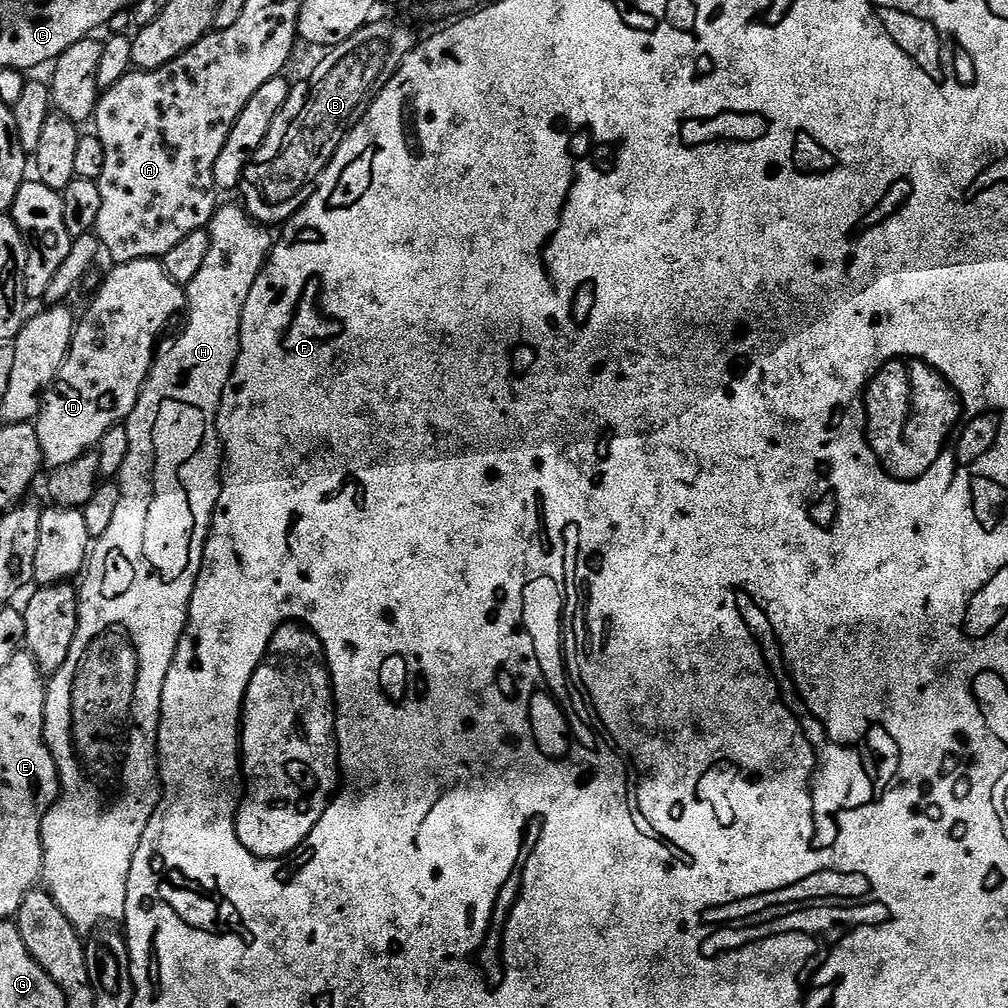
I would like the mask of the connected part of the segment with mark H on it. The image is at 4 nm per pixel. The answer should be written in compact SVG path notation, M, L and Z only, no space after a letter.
M239 203L217 207L212 215L212 222L207 229L210 238L209 252L202 264L201 270L194 275L194 280L186 287L186 317L188 325L184 333L172 344L172 349L164 357L153 363L152 371L148 373L148 380L140 392L134 410L128 416L126 427L130 434L130 454L126 454L126 462L122 466L118 483L120 497L118 511L114 513L114 522L110 522L106 534L102 534L95 541L88 557L87 565L78 584L80 593L80 617L78 630L74 634L74 642L70 646L70 654L66 654L66 662L57 672L51 673L46 684L44 697L44 740L48 743L50 754L56 763L60 775L60 795L55 804L48 809L42 822L40 837L44 847L44 871L42 884L52 895L54 902L66 918L76 927L77 932L87 934L93 928L109 922L123 921L126 910L126 886L130 866L134 862L134 850L138 850L138 842L142 842L142 834L154 814L160 801L160 770L158 767L158 753L156 751L156 736L160 732L160 707L162 706L162 686L166 686L166 674L170 670L170 662L174 662L176 647L180 636L188 624L188 607L190 598L194 594L196 579L202 566L204 544L208 541L208 530L212 527L212 515L220 497L222 483L222 449L220 435L216 433L216 415L222 398L222 390L226 390L226 382L230 382L232 367L240 353L240 319L242 310L246 306L246 298L250 298L250 290L264 269L264 261L268 259L274 236L271 236L265 225L257 224Z

